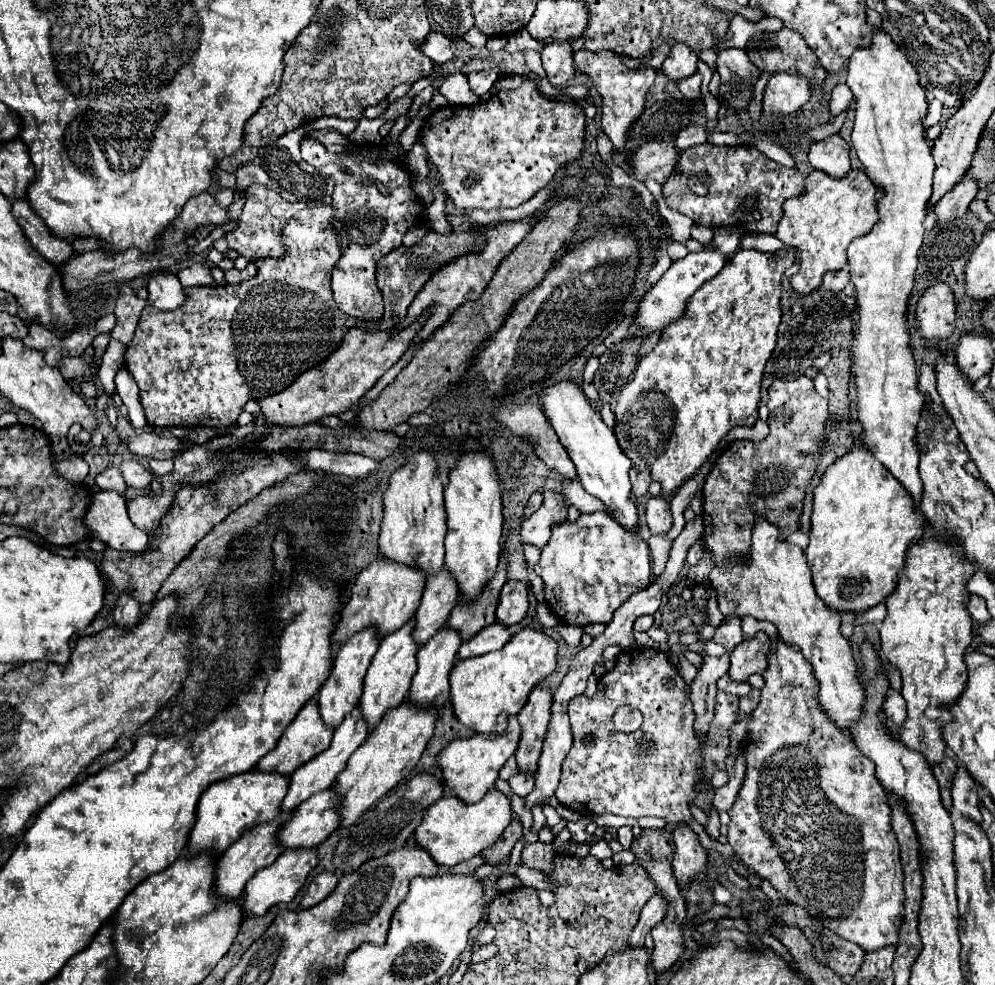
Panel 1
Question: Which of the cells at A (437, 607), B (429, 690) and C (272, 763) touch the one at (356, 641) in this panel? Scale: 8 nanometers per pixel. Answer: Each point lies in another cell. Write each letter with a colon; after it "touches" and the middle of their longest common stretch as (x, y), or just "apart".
A: apart
B: apart
C: touches (321, 715)

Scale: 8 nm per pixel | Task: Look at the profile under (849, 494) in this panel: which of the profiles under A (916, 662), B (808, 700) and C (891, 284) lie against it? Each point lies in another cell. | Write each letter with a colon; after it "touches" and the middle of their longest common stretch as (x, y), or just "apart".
A: touches (904, 565)
B: apart
C: touches (890, 472)

